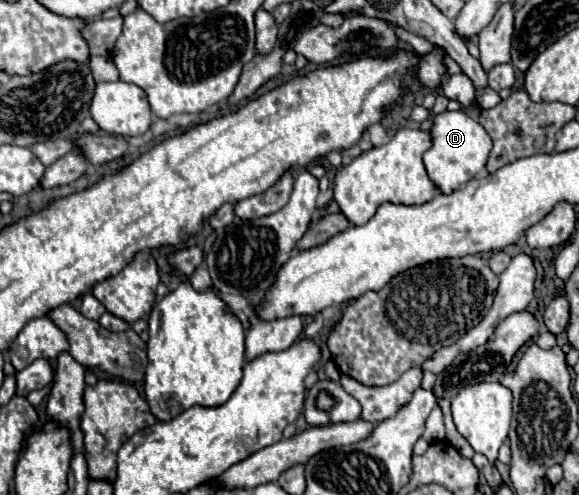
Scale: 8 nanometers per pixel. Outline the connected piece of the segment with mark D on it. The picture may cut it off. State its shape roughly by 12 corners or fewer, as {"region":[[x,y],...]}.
{"region":[[466,111],[436,115],[424,153],[452,193],[486,167],[492,139]]}

